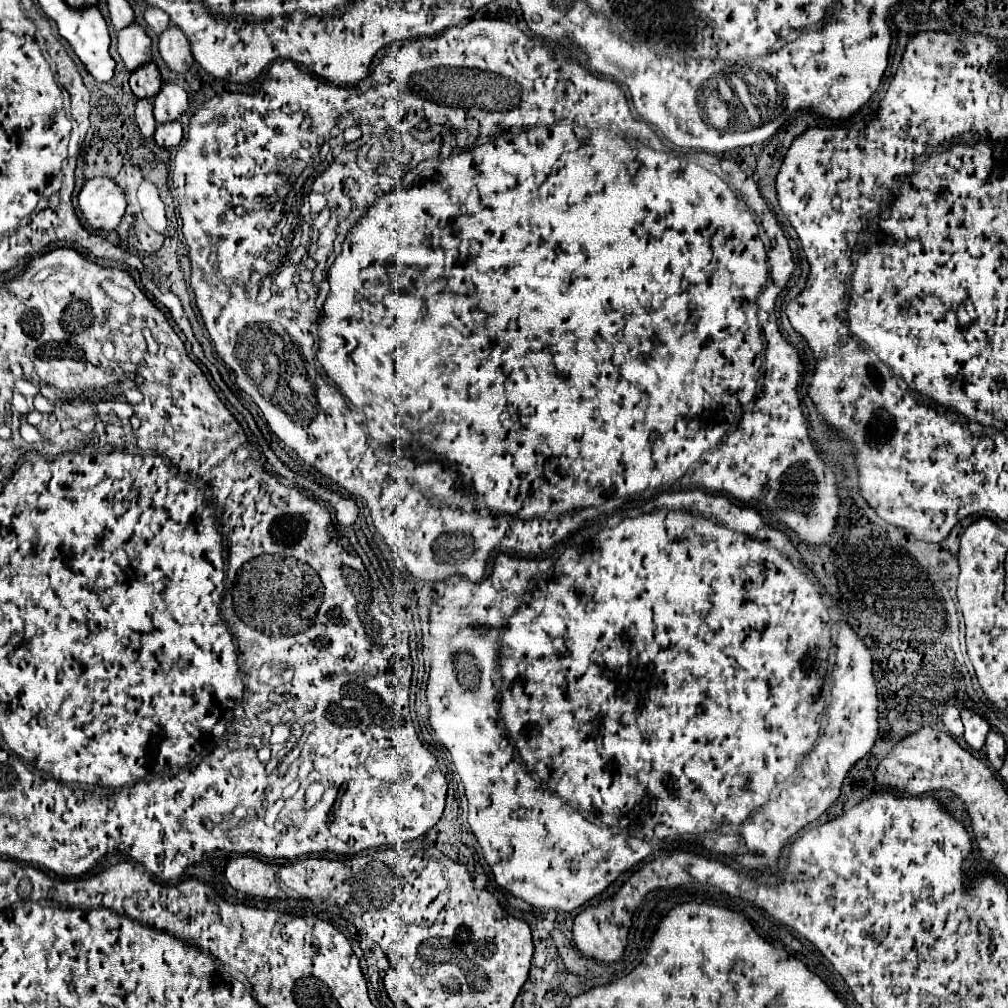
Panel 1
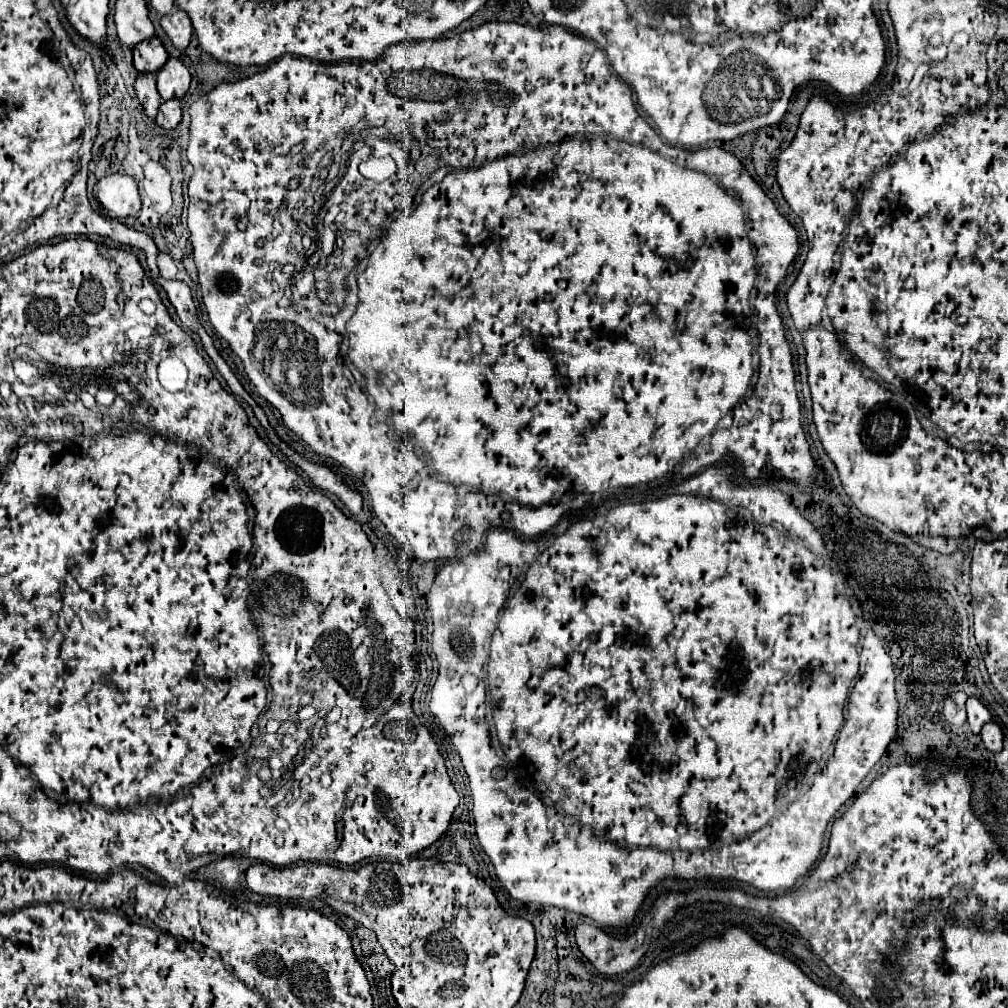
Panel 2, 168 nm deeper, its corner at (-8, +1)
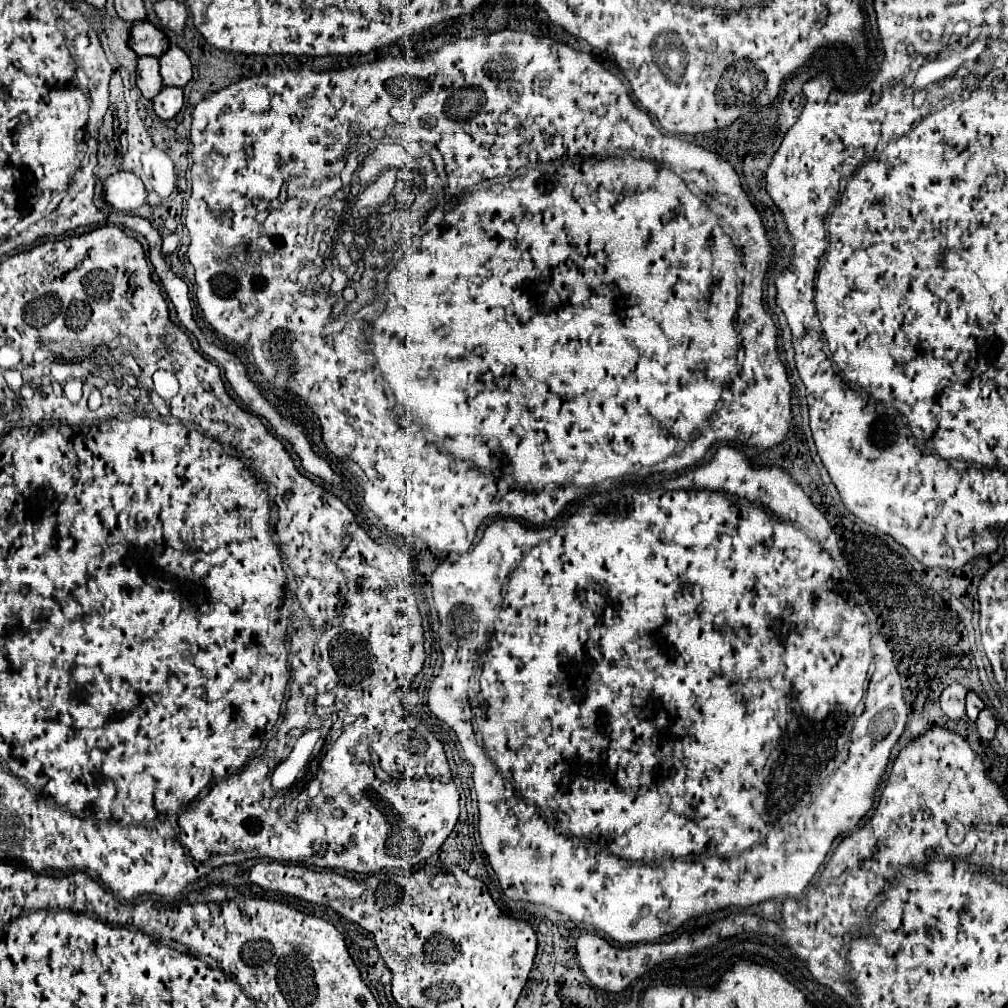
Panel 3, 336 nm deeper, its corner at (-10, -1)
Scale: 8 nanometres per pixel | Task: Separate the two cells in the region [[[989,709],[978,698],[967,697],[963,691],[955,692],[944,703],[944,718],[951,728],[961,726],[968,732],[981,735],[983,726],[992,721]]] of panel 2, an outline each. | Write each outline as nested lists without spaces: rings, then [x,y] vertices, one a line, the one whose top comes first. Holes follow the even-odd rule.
[[[963,691],[955,692],[950,698],[945,700],[944,718],[948,720],[948,724],[953,729],[955,729],[955,726],[967,728],[966,700],[967,696]]]
[[[967,697],[966,716],[967,730],[970,733],[981,735],[983,726],[992,721],[989,709],[978,698]]]

